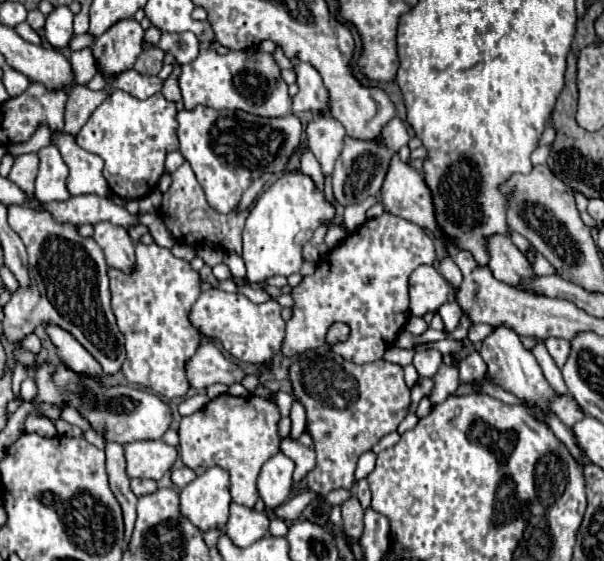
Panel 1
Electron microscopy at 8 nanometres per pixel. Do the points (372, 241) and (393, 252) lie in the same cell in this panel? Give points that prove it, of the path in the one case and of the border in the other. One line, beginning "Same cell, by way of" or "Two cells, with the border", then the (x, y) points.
Same cell, by way of (374, 246)

